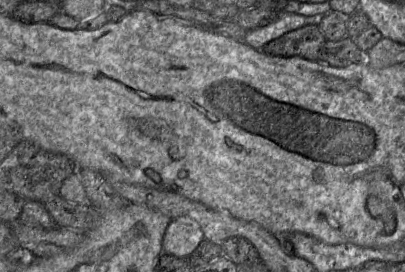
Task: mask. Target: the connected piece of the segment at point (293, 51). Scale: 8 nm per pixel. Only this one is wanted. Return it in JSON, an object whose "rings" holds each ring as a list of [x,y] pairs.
{"rings":[[[306,25],[270,41],[262,51],[270,56],[298,56],[317,61],[325,42],[326,39],[318,25]]]}

